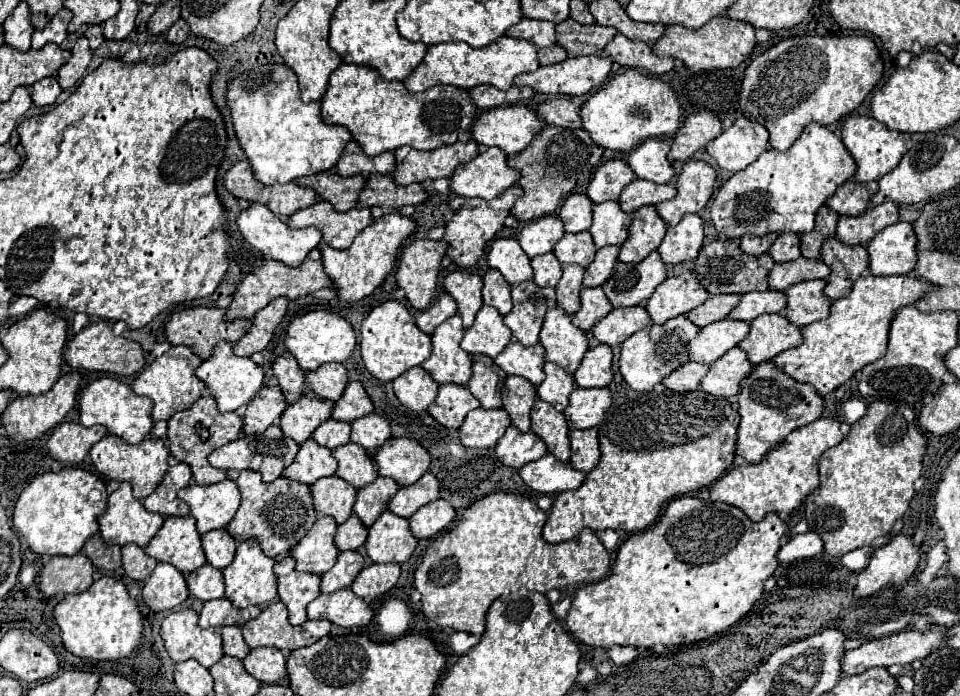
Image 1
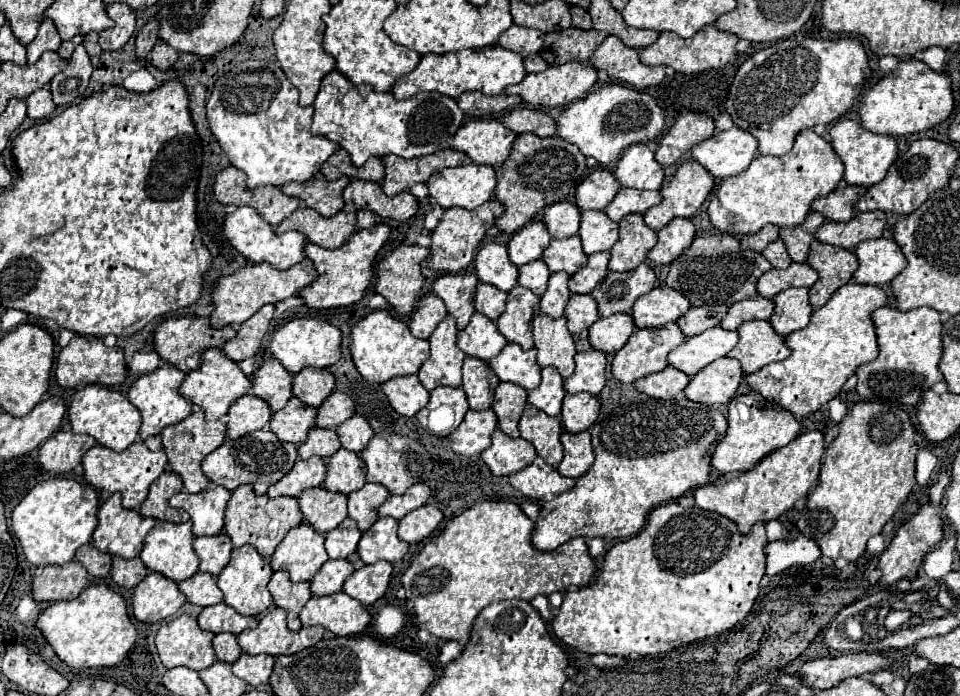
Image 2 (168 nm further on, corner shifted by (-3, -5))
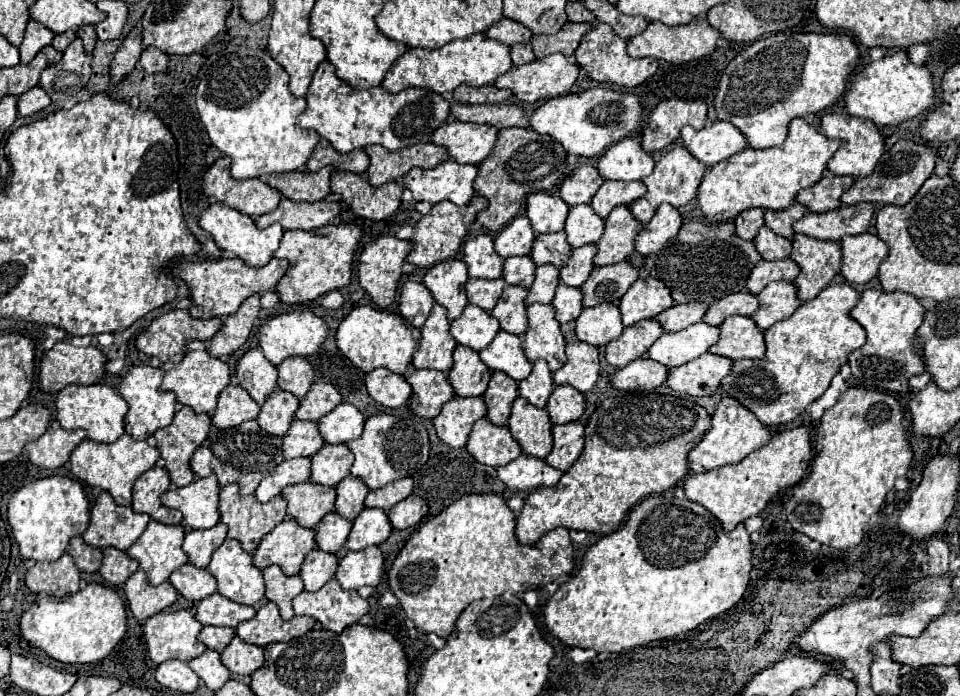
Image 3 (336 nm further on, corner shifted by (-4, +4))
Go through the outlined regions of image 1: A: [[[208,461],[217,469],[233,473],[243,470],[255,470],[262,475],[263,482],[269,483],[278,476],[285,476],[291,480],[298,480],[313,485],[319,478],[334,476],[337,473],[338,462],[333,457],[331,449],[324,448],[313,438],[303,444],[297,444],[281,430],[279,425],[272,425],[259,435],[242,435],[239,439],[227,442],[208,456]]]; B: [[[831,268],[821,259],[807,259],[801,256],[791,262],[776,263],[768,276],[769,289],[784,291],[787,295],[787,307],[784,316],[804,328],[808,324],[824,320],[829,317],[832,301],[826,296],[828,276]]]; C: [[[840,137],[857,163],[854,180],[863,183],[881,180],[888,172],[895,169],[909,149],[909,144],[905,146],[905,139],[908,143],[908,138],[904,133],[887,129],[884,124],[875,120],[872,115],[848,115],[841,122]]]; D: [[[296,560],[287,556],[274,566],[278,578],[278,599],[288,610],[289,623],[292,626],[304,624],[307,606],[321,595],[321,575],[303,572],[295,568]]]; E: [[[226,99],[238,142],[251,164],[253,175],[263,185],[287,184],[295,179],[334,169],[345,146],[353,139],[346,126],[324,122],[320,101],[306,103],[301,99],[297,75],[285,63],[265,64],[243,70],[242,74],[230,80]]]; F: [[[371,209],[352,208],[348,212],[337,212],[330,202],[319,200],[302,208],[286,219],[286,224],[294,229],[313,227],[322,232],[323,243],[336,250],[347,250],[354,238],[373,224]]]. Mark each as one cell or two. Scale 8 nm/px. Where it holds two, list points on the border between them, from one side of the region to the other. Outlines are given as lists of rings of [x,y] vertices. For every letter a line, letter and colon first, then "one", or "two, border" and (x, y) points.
A: two, border (300, 445), (295, 457), (281, 473), (282, 475)
B: two, border (825, 279), (815, 278), (799, 281), (793, 283), (784, 291)
C: one
D: one
E: one
F: one

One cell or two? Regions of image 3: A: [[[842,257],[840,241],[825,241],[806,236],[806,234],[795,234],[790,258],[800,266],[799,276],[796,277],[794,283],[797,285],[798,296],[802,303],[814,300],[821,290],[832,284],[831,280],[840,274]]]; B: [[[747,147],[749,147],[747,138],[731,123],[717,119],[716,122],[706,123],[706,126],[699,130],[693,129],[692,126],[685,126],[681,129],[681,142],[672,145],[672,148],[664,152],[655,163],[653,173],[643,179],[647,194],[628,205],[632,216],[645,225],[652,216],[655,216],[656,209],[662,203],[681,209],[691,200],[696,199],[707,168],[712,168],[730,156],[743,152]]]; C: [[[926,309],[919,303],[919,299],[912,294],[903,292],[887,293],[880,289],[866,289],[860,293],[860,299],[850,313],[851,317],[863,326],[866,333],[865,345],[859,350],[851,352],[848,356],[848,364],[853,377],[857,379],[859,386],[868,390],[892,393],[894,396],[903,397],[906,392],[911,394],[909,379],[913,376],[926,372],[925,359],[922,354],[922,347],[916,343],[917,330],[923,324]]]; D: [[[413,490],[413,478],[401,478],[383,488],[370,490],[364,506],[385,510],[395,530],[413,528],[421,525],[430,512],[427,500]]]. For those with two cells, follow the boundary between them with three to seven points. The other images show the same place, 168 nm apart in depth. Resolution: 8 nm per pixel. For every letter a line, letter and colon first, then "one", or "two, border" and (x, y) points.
A: one
B: two, border (680, 143), (693, 156), (706, 168)
C: one
D: two, border (412, 493), (398, 501), (385, 510)

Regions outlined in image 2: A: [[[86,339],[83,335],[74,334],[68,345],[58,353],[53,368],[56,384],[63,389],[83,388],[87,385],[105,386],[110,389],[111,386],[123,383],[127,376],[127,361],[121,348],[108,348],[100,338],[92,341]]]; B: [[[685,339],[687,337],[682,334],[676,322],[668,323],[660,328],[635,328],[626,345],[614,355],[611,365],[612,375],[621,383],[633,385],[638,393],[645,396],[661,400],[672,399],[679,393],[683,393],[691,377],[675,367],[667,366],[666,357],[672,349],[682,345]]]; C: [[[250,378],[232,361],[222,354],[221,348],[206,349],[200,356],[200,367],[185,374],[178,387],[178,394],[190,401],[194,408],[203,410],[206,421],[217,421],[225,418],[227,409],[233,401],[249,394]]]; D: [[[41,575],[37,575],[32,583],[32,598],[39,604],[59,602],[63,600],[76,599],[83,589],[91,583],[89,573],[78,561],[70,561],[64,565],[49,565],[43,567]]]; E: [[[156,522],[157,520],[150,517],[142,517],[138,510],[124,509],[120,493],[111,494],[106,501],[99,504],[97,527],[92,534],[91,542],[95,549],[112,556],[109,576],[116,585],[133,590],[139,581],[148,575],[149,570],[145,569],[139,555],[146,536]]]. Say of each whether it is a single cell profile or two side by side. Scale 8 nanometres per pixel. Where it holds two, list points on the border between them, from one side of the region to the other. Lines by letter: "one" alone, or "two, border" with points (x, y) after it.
A: one
B: two, border (667, 367), (640, 376), (633, 384)
C: one
D: one
E: two, border (112, 556), (117, 555), (124, 558), (138, 557)

